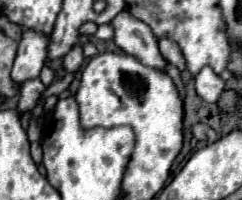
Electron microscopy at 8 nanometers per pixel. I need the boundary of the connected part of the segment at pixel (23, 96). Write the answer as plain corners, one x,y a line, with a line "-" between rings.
30,79
30,81
26,81
26,83
22,85
22,89
20,89
18,111
30,111
30,109
34,109
34,105
36,105
36,101
38,101
38,97
42,95
44,89
46,89
46,87
44,87
44,83
42,83
40,79

